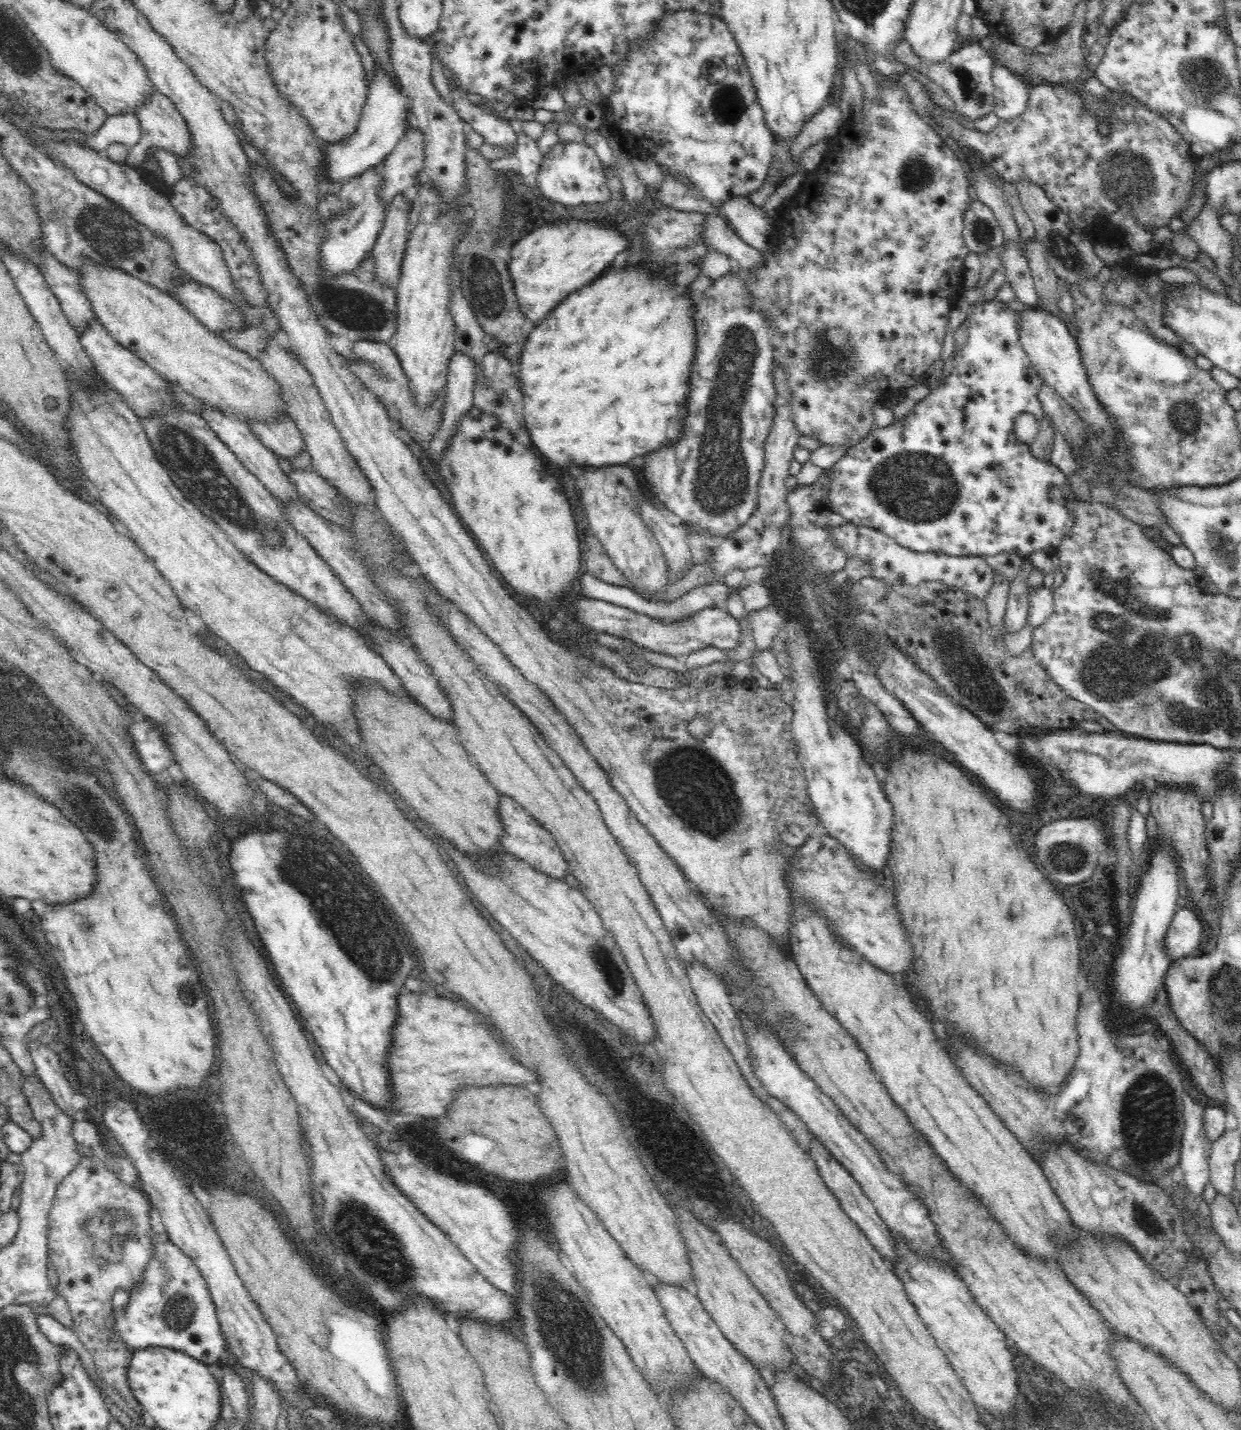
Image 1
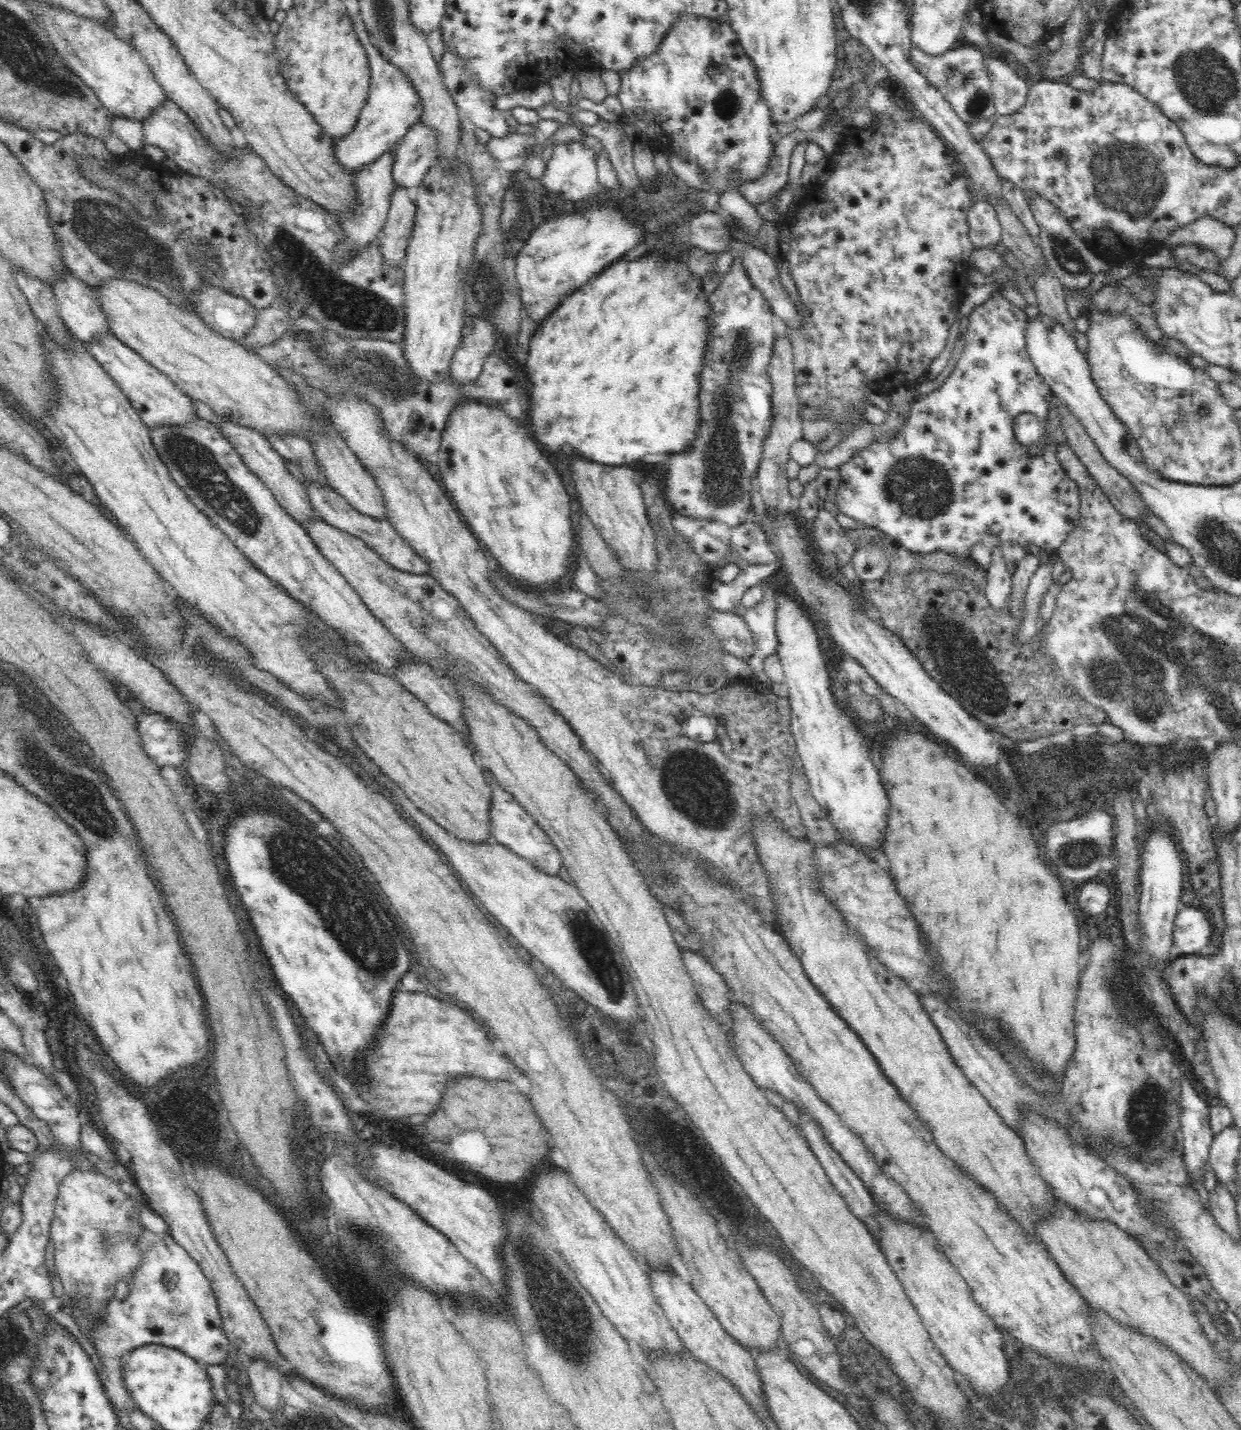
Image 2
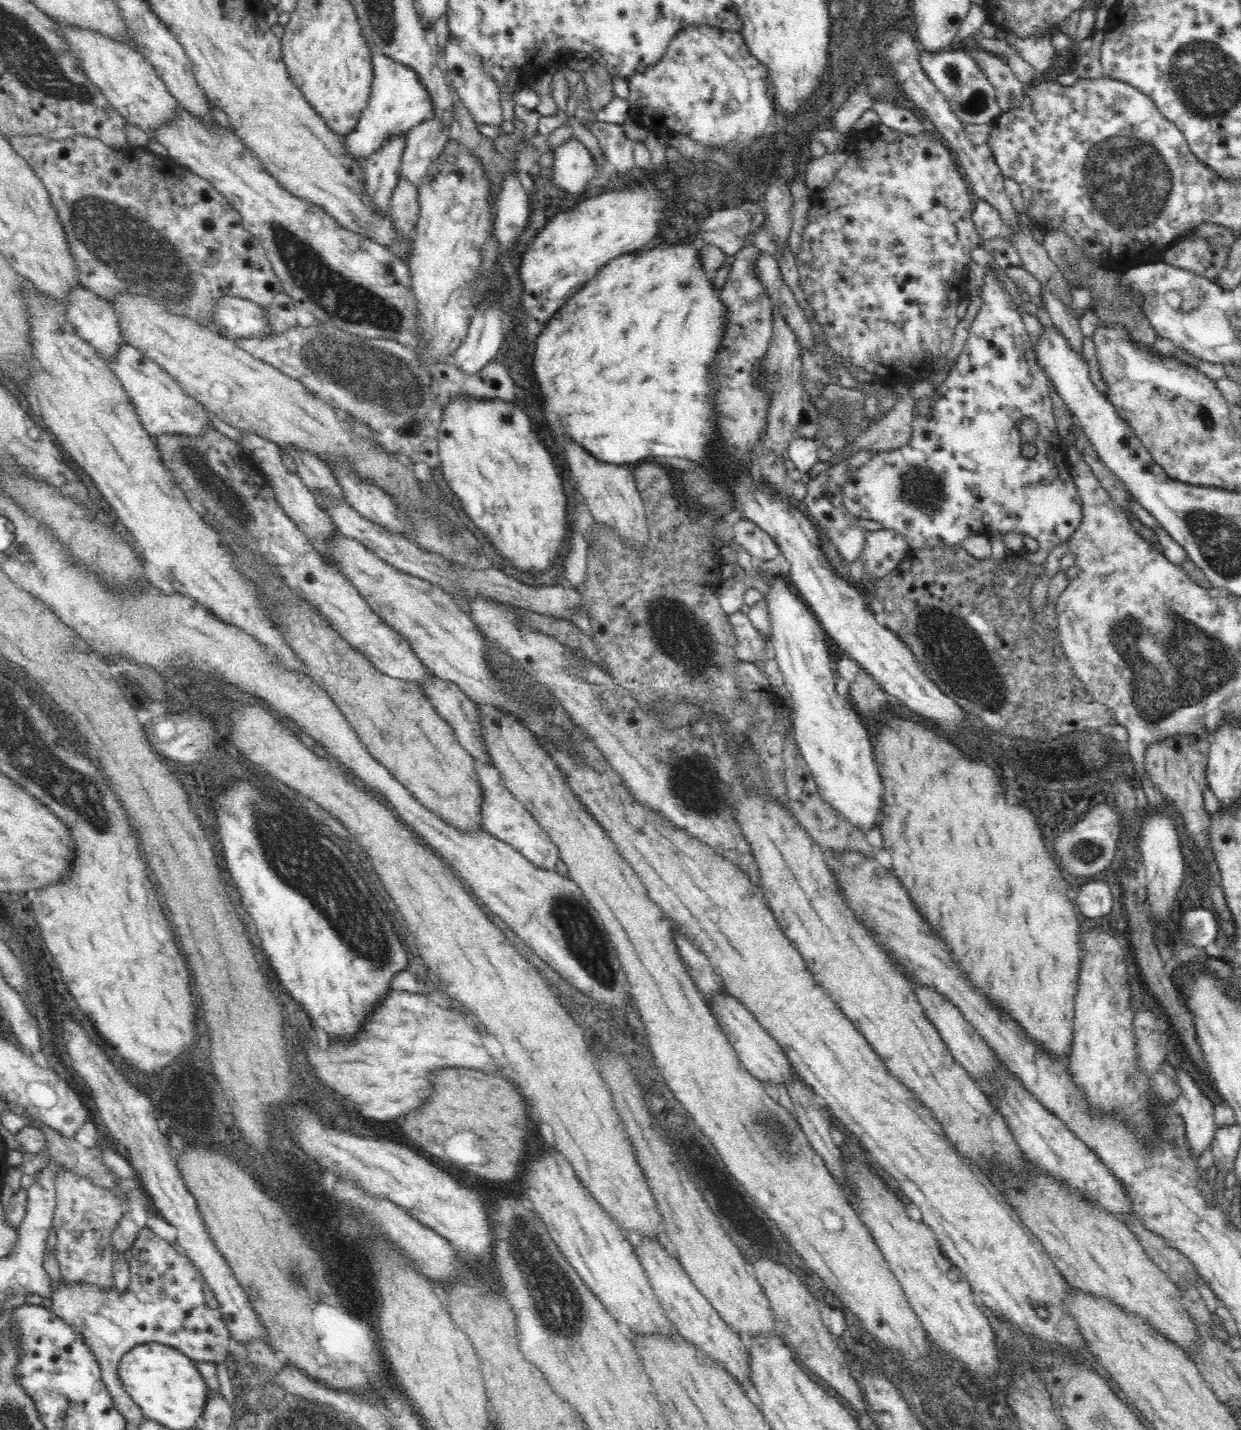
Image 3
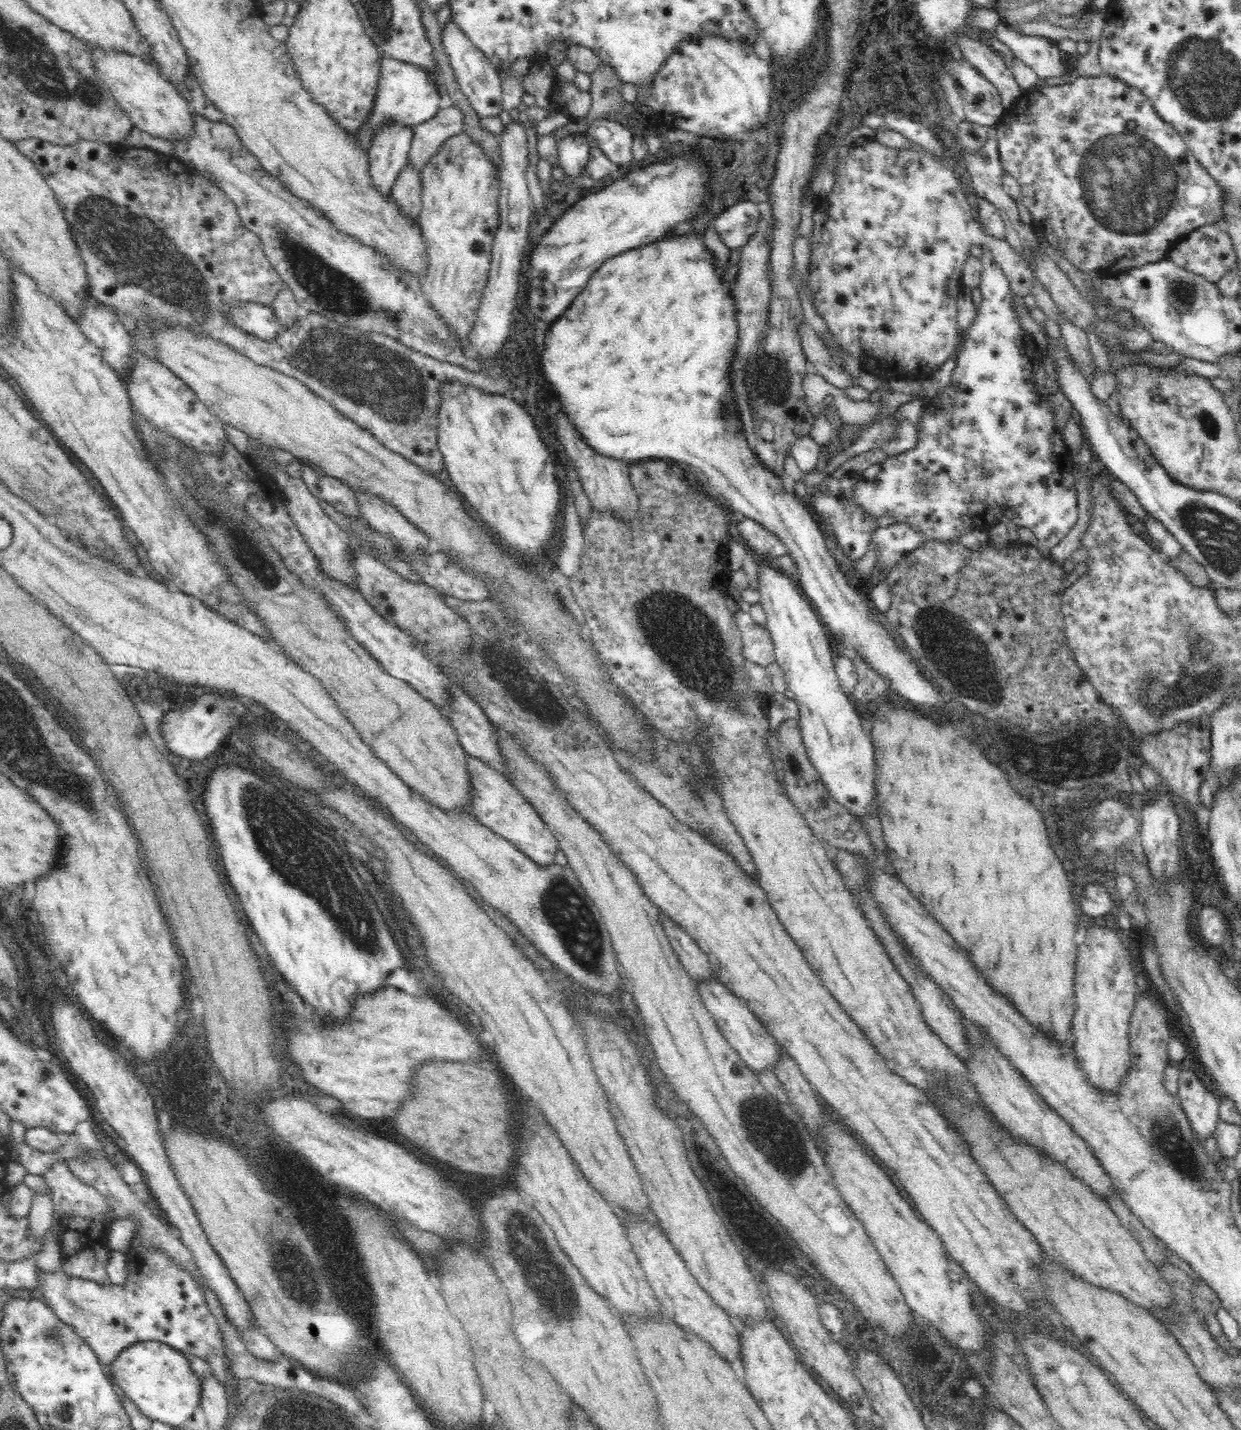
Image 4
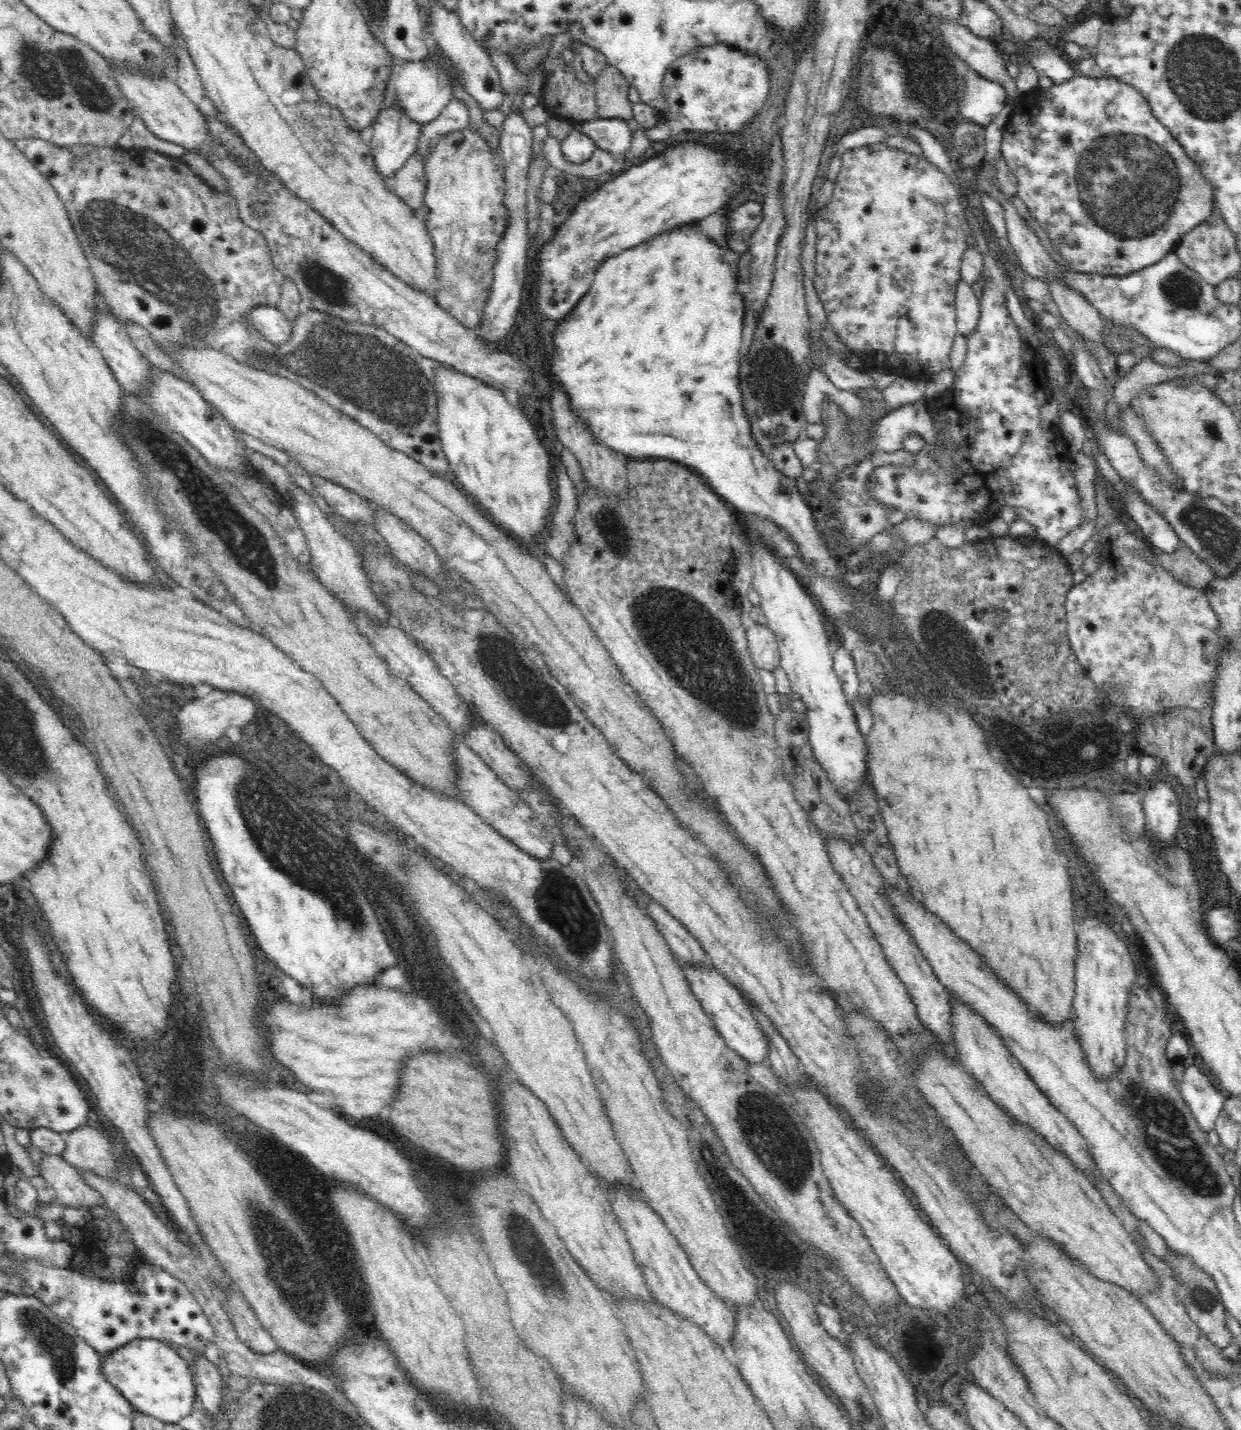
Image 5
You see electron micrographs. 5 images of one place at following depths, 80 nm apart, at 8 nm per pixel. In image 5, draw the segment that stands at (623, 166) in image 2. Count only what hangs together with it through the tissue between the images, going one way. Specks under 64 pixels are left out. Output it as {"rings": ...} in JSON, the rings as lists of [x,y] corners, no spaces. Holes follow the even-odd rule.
{"rings":[[[615,117],[592,122],[573,122],[572,126],[576,131],[593,137],[601,151],[607,149],[612,155],[629,152],[633,132],[626,119]]]}

